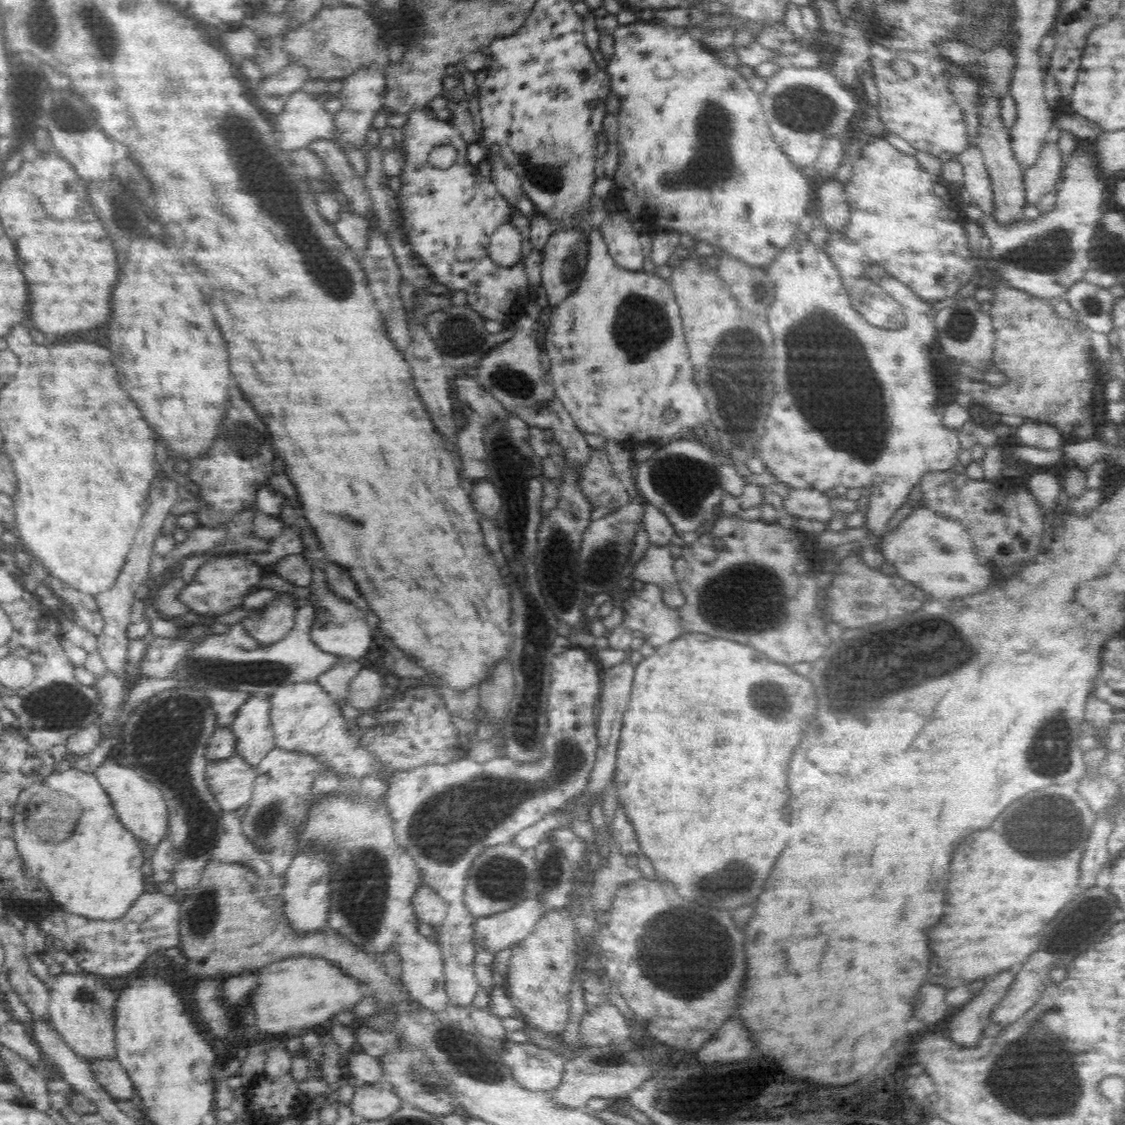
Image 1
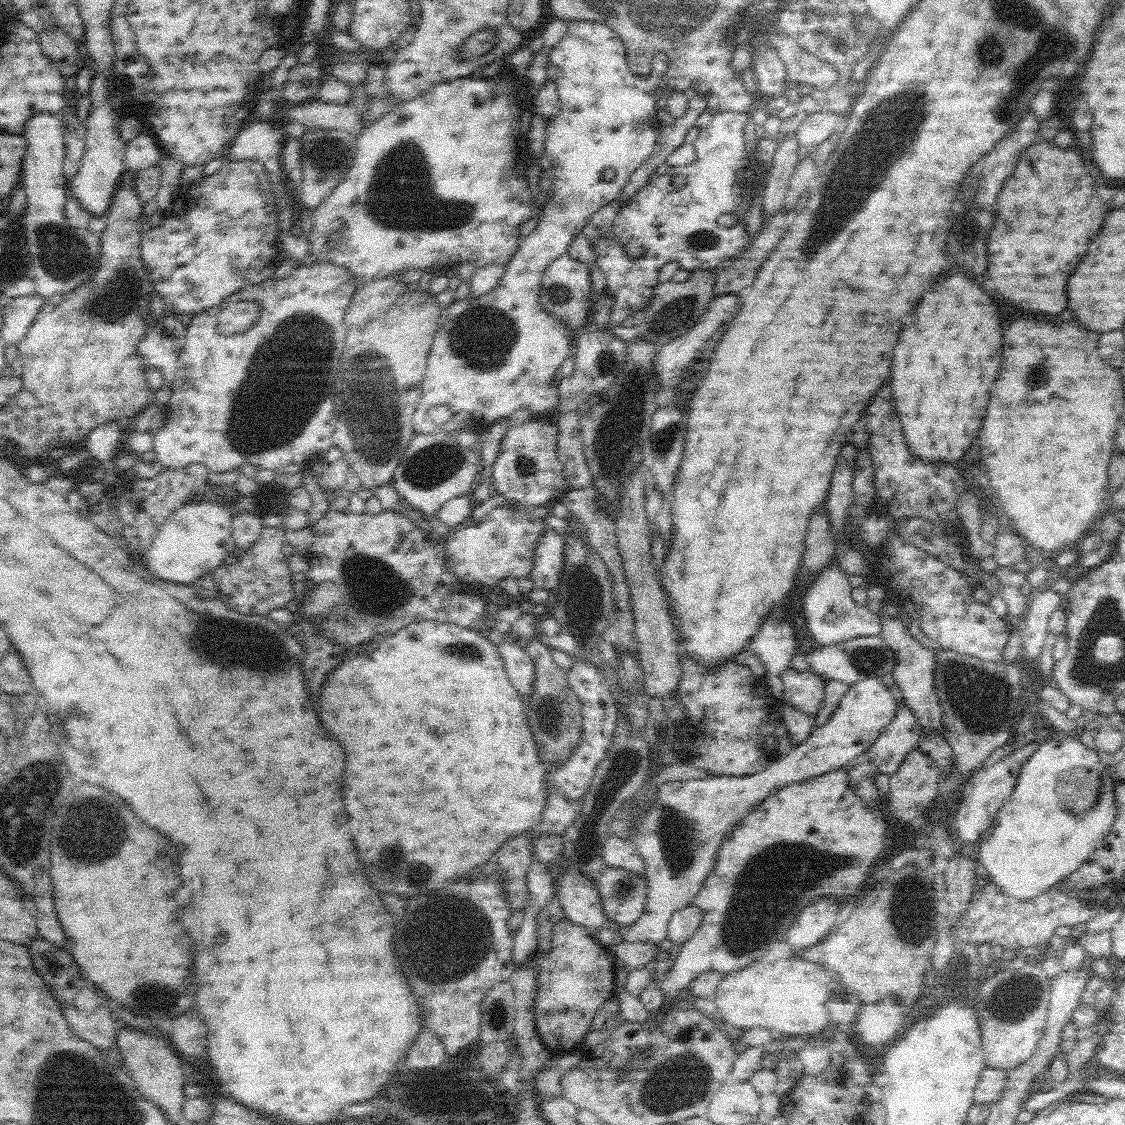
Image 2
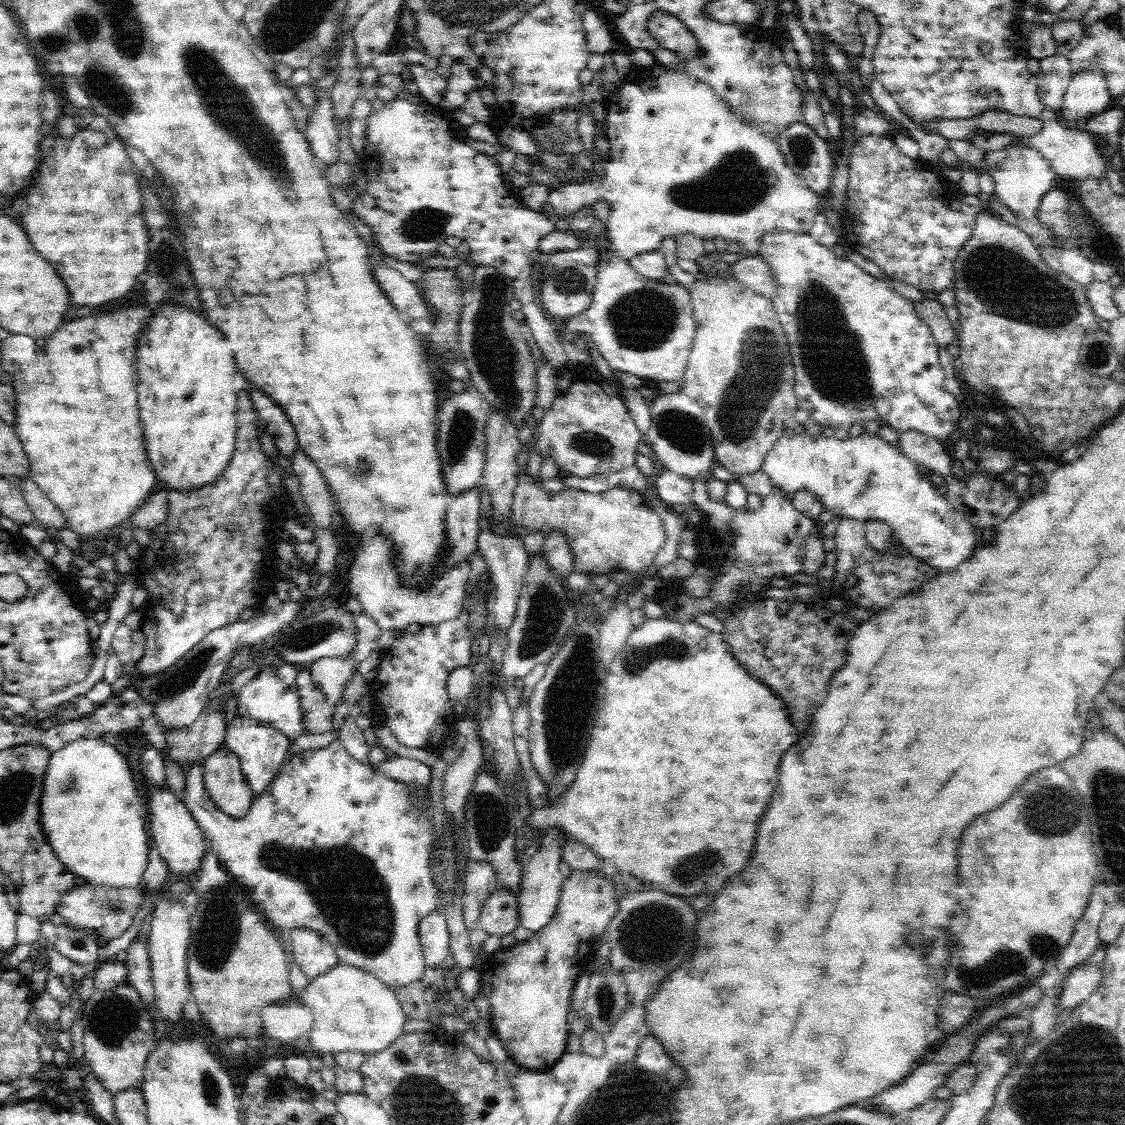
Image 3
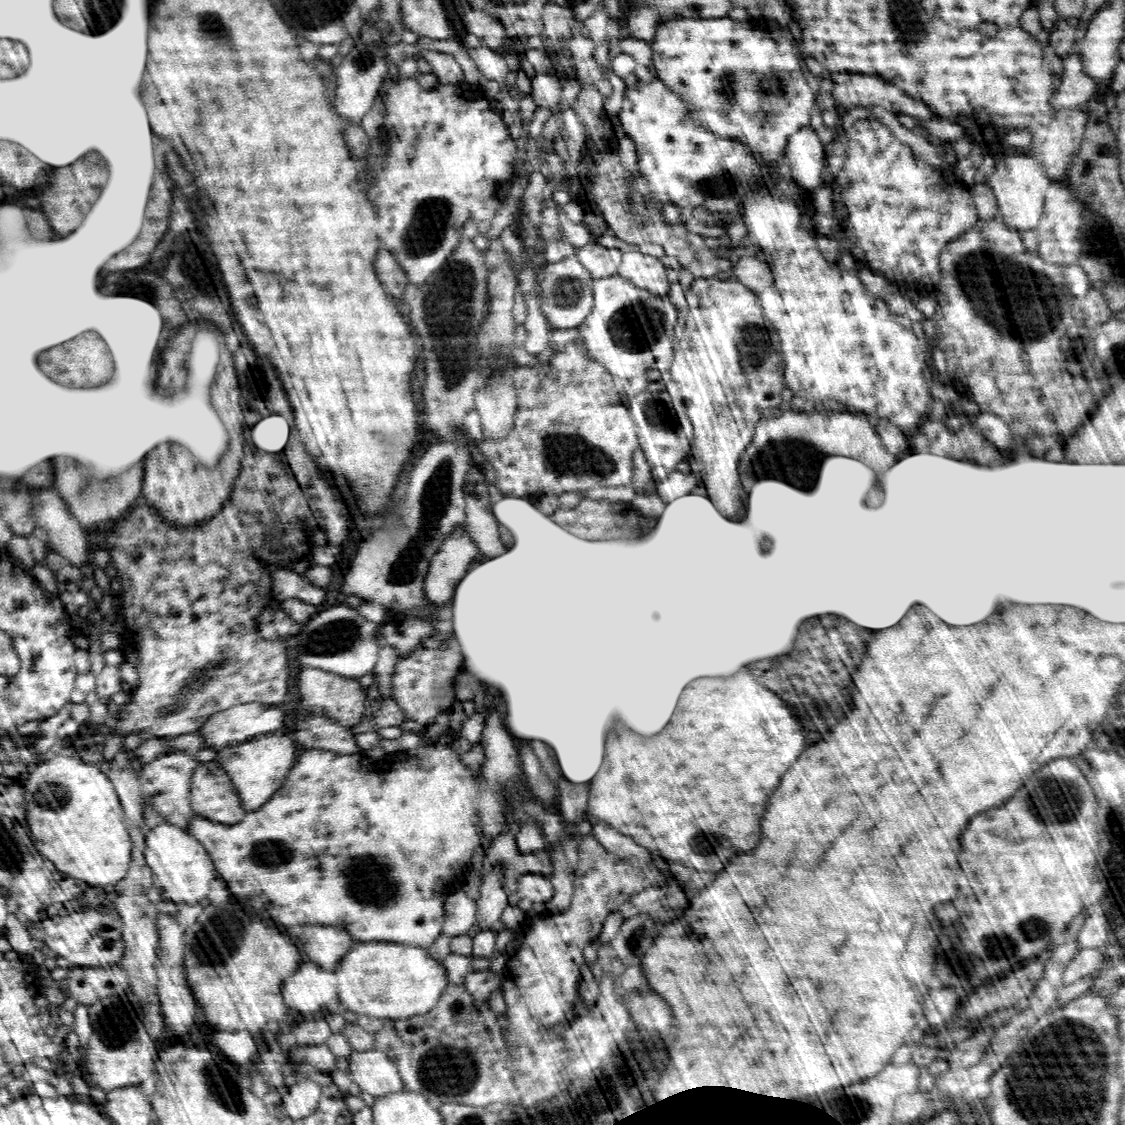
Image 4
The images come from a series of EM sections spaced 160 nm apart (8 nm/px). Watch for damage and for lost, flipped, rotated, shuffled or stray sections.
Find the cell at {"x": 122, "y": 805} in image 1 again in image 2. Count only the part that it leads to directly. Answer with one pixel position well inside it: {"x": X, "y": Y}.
{"x": 990, "y": 788}

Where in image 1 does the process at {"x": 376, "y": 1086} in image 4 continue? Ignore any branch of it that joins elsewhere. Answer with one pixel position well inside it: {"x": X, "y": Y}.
{"x": 369, "y": 1104}

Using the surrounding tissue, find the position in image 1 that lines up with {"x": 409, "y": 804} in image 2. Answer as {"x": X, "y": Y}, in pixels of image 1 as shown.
{"x": 725, "y": 809}

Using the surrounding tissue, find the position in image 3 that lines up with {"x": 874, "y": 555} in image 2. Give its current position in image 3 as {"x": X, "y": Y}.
{"x": 266, "y": 548}

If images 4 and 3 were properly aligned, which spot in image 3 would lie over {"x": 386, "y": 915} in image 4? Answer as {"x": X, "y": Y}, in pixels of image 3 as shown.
{"x": 369, "y": 937}

